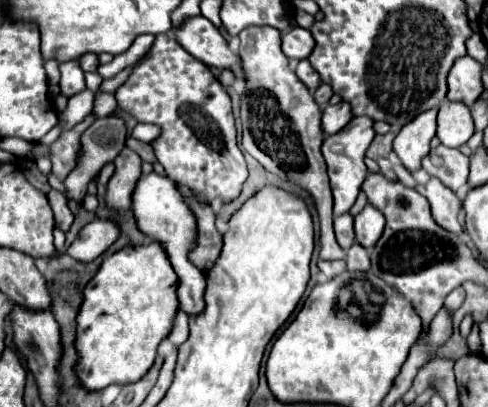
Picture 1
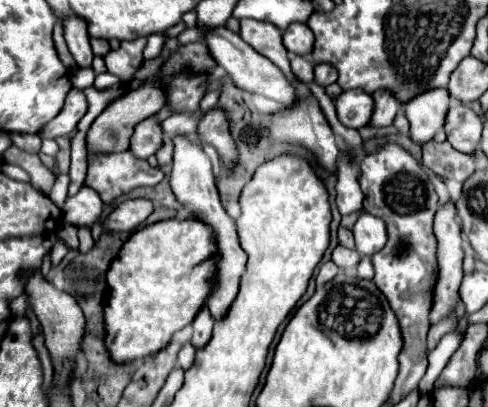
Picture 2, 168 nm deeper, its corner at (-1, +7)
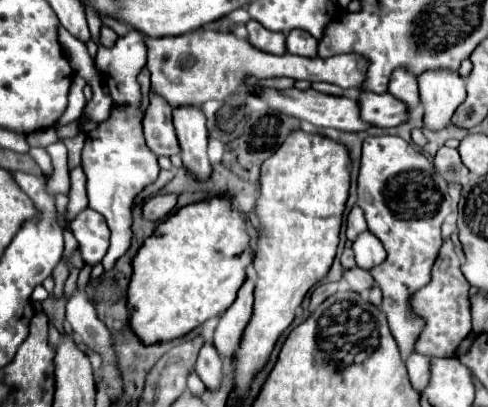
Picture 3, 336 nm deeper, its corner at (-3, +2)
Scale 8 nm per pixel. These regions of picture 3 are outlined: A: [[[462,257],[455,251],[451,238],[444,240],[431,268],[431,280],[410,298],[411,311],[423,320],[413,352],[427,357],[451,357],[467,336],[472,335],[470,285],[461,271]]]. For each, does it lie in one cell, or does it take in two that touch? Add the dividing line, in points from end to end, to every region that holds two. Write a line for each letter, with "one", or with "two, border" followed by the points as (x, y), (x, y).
A: one

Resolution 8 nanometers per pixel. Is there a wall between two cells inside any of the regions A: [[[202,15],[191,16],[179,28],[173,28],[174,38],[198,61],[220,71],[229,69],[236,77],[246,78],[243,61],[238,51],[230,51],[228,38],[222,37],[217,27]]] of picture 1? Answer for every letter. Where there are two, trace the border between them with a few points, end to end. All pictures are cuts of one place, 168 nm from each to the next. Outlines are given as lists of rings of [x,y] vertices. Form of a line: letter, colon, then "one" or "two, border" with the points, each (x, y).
A: one

